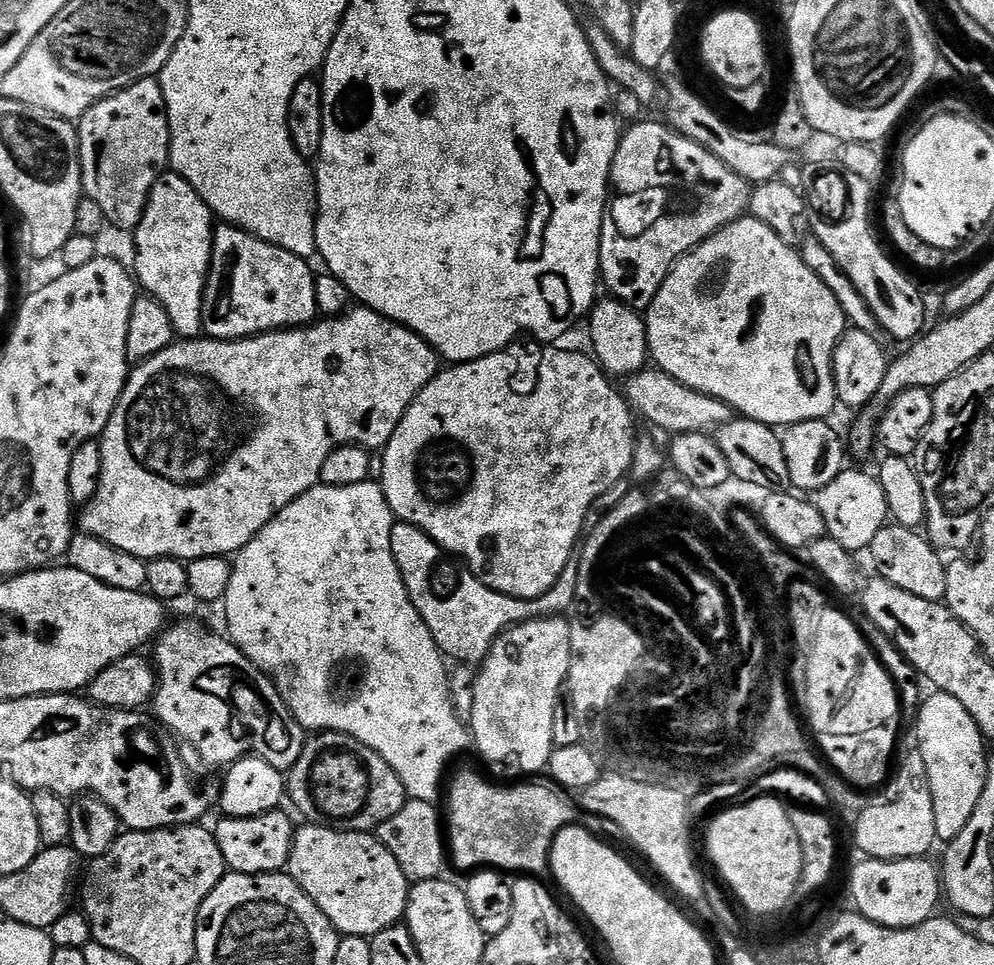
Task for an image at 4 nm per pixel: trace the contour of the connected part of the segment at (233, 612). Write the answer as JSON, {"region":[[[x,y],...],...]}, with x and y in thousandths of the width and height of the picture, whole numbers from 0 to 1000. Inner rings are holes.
{"region":[[[373,496],[366,497],[360,504],[332,504],[331,502],[319,502],[308,512],[304,512],[292,524],[288,524],[283,531],[279,531],[277,537],[268,541],[264,549],[256,556],[246,568],[236,573],[233,580],[233,594],[231,595],[231,607],[227,607],[227,616],[223,623],[225,629],[225,642],[229,646],[228,658],[237,668],[245,681],[259,690],[278,706],[278,714],[282,722],[291,734],[294,743],[299,746],[311,760],[340,759],[343,764],[351,767],[359,767],[372,777],[376,777],[400,802],[404,815],[411,826],[425,831],[436,831],[443,821],[443,807],[447,804],[447,795],[458,785],[462,779],[473,775],[473,759],[470,753],[463,751],[459,743],[459,734],[455,731],[455,721],[451,718],[451,696],[447,693],[448,681],[443,672],[437,665],[429,645],[425,645],[425,636],[412,624],[412,616],[408,611],[408,603],[404,603],[404,595],[400,591],[400,582],[396,582],[396,574],[392,570],[392,549],[396,542],[394,526],[386,514],[386,507],[381,501],[374,502]],[[349,684],[359,684],[366,688],[366,702],[358,713],[355,721],[341,721],[338,718],[338,709],[334,706],[334,699],[341,688]]]}

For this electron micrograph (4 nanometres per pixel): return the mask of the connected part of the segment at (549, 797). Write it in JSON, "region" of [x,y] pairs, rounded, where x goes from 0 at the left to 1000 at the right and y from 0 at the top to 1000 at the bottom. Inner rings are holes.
{"region":[[[463,800],[455,808],[455,818],[451,821],[451,846],[449,841],[449,875],[453,880],[453,891],[460,895],[463,899],[471,899],[470,902],[502,902],[504,905],[511,904],[547,904],[550,905],[553,899],[553,888],[555,885],[555,874],[559,865],[565,859],[572,857],[576,853],[575,850],[581,842],[581,833],[578,828],[573,826],[572,818],[563,816],[558,810],[550,810],[551,812],[515,812],[512,817],[506,817],[503,812],[494,812],[487,804],[482,804],[479,800]]]}

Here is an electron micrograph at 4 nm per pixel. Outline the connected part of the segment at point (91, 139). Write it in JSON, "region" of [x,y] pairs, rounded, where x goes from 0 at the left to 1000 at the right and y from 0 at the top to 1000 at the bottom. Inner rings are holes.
{"region":[[[160,82],[140,83],[100,104],[95,111],[78,125],[80,142],[80,175],[82,176],[84,202],[99,209],[103,222],[107,222],[110,233],[133,240],[143,230],[143,222],[149,212],[151,197],[164,178],[170,177],[171,131],[167,118],[167,106]]]}

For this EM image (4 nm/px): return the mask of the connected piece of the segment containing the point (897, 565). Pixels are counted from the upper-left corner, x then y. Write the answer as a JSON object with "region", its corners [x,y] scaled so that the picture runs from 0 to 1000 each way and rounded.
{"region":[[[900,541],[890,543],[879,558],[875,575],[878,587],[885,592],[882,593],[884,600],[903,607],[903,611],[911,611],[911,616],[920,616],[920,620],[950,622],[952,599],[955,595],[955,590],[950,589],[951,577],[923,548],[909,547]]]}

